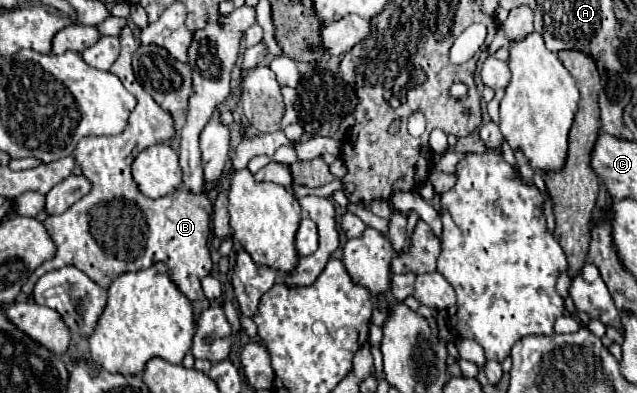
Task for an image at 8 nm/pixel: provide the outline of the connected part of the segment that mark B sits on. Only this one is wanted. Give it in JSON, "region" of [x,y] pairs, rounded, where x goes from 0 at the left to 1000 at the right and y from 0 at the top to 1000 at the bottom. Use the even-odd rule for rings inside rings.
{"region":[[[196,66],[190,81],[190,137],[177,158],[174,183],[184,188],[193,219],[215,249],[215,270],[203,295],[199,326],[187,346],[137,346],[124,356],[115,402],[127,422],[130,448],[143,463],[143,489],[124,504],[105,539],[96,550],[77,550],[68,570],[74,595],[89,626],[89,641],[80,662],[64,672],[36,723],[36,753],[49,753],[55,718],[89,682],[121,677],[130,687],[146,718],[162,733],[196,697],[212,687],[228,687],[246,667],[259,667],[265,677],[265,697],[272,718],[284,733],[284,743],[300,763],[319,763],[316,712],[331,692],[331,651],[325,631],[325,601],[331,590],[331,509],[322,494],[300,499],[294,478],[275,483],[256,504],[231,504],[212,473],[207,448],[206,412],[212,397],[237,366],[250,366],[265,356],[275,341],[272,295],[256,285],[250,265],[224,229],[224,219],[212,204],[206,178],[206,142],[218,122],[215,97],[206,71]]]}

